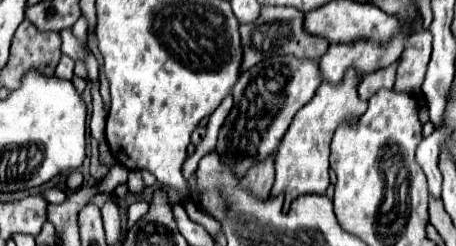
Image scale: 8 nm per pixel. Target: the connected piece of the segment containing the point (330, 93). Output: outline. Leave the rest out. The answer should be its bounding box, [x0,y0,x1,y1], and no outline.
[270,75,368,197]

